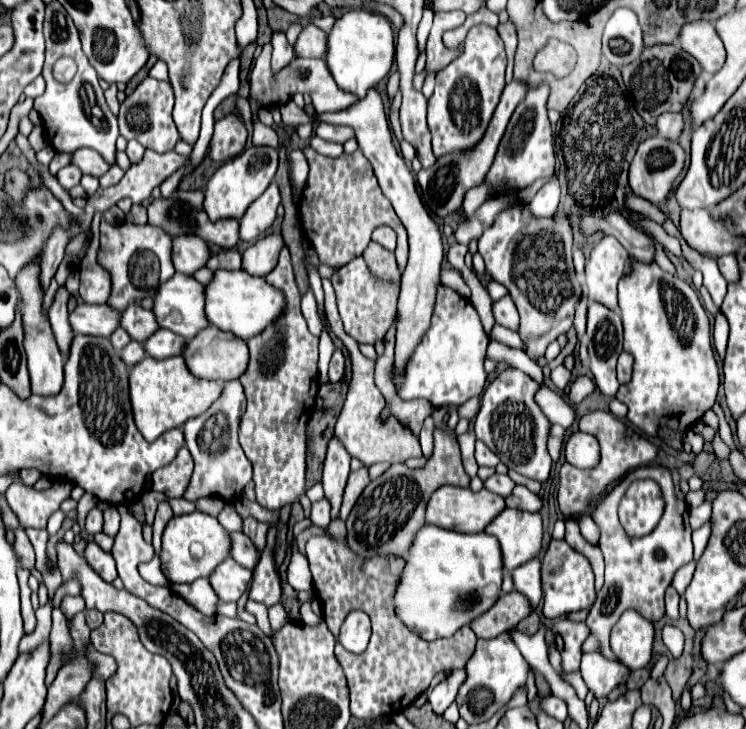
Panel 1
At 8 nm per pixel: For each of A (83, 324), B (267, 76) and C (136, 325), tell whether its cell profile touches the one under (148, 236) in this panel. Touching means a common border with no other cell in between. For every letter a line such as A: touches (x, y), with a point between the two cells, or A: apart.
A: touches (112, 307)
B: apart
C: touches (127, 304)

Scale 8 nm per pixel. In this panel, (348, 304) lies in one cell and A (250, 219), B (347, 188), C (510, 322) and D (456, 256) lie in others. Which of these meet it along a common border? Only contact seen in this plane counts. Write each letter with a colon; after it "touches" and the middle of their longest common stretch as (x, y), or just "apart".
A: apart
B: touches (349, 261)
C: apart
D: apart

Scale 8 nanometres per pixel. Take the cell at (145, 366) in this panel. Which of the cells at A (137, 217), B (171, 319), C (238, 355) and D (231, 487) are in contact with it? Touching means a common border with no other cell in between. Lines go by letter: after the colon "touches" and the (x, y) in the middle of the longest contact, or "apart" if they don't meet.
A: apart
B: apart
C: touches (197, 375)
D: touches (206, 408)

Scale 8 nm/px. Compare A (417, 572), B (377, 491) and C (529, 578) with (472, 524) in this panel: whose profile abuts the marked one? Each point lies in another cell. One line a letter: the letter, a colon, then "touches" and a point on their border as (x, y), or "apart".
A: touches (453, 529)
B: touches (434, 491)
C: apart

